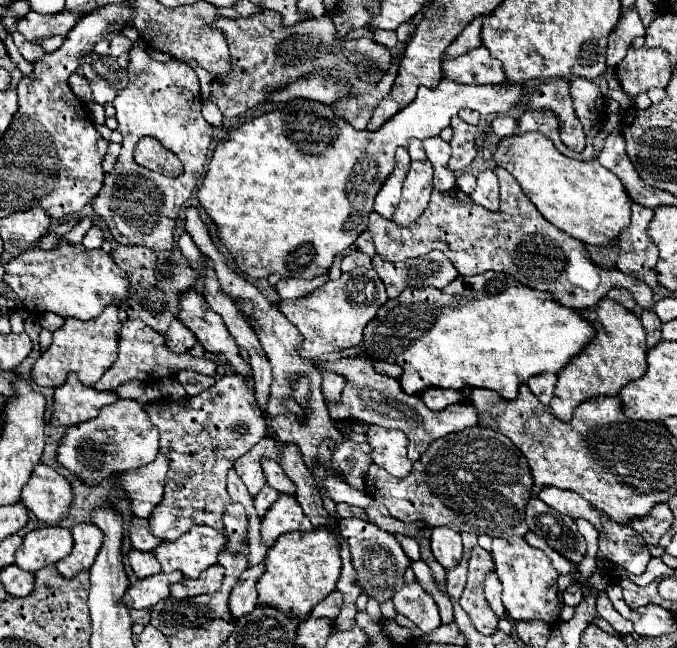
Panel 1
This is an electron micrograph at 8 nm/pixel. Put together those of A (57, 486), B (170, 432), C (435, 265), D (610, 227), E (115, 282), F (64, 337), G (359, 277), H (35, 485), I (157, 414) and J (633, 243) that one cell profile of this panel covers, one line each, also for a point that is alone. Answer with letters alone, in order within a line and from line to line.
A H
B I
C
D
E
F
G
J

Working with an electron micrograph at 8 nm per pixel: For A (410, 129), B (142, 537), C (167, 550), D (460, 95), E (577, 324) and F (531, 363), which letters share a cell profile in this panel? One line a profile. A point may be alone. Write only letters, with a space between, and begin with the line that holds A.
A D
B
C
E F

